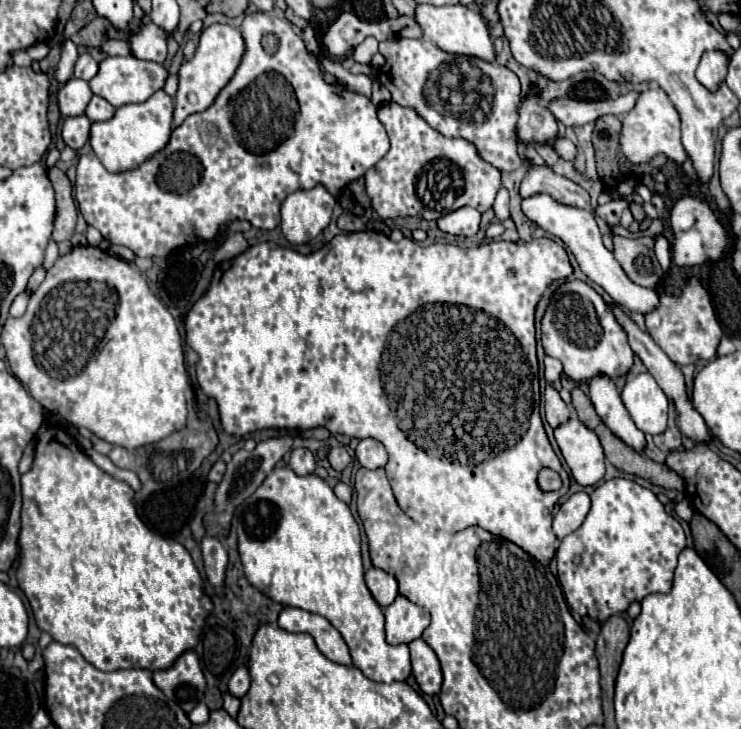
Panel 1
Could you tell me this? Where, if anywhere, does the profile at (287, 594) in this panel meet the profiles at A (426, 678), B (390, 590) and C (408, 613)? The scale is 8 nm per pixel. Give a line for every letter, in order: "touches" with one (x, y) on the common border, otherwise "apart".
A: touches (409, 658)
B: touches (370, 591)
C: touches (385, 633)

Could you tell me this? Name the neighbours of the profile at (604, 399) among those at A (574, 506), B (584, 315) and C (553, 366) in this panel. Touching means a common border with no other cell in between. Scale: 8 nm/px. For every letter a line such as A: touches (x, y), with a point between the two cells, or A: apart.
A: apart
B: touches (601, 375)
C: apart

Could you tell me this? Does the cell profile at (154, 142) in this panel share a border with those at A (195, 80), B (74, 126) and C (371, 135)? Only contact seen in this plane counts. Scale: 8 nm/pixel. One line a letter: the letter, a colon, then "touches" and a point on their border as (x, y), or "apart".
A: touches (173, 113)
B: touches (89, 134)
C: touches (133, 167)

